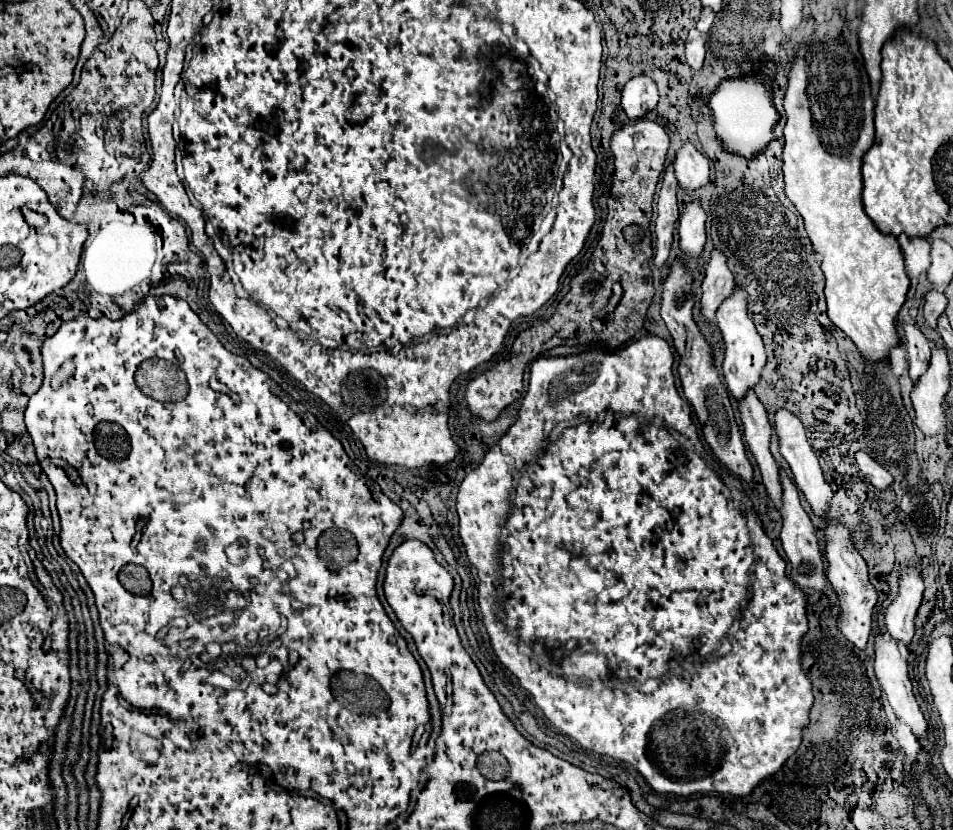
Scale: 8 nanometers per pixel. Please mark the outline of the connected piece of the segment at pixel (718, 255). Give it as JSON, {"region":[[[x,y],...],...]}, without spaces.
{"region":[[[713,249],[707,271],[705,271],[705,279],[703,279],[703,295],[701,295],[701,311],[703,315],[715,323],[715,311],[721,305],[721,301],[725,297],[729,297],[735,289],[735,279],[731,269],[727,267],[725,255],[719,249]]]}

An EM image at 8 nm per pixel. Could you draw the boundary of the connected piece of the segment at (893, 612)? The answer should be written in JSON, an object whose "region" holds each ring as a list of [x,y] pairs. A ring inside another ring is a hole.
{"region":[[[905,567],[899,577],[899,591],[885,611],[885,625],[889,635],[903,645],[915,635],[915,613],[923,599],[923,579],[915,567]]]}

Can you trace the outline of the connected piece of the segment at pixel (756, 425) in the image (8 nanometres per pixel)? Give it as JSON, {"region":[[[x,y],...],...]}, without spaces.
{"region":[[[749,389],[749,393],[745,393],[745,397],[739,401],[739,413],[741,413],[741,421],[743,421],[743,435],[761,469],[763,485],[767,487],[769,497],[779,507],[779,503],[781,503],[781,485],[779,485],[779,477],[777,477],[779,465],[773,459],[773,455],[769,453],[769,439],[771,439],[773,429],[767,419],[767,411],[753,389]]]}

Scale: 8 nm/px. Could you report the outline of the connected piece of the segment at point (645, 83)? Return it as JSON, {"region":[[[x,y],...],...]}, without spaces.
{"region":[[[637,75],[625,85],[621,105],[629,119],[641,119],[657,107],[657,101],[659,101],[659,91],[655,81],[647,75]]]}

